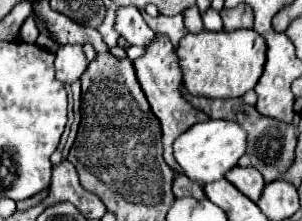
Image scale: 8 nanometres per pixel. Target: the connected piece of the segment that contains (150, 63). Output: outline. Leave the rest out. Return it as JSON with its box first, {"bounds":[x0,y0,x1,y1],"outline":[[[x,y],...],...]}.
{"bounds":[133,34,209,172],"outline":[[[155,34],[155,38],[145,46],[145,54],[139,56],[137,60],[133,60],[135,66],[135,74],[137,80],[151,104],[153,114],[159,118],[161,128],[163,128],[163,150],[165,150],[165,162],[169,166],[173,166],[177,172],[181,172],[177,168],[177,162],[173,158],[173,140],[185,132],[187,128],[191,128],[197,122],[205,122],[209,120],[209,116],[197,108],[193,108],[185,96],[183,96],[183,84],[181,84],[181,68],[177,64],[177,56],[175,56],[175,48],[171,44],[171,40],[165,34]]]}

